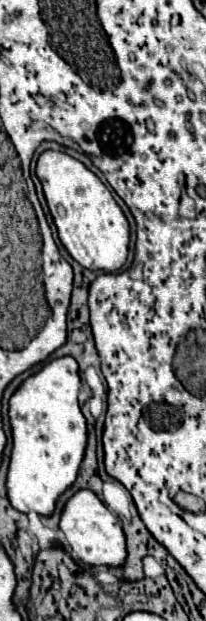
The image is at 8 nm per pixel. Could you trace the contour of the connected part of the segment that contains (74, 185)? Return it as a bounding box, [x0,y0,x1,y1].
[36,151,130,271]

